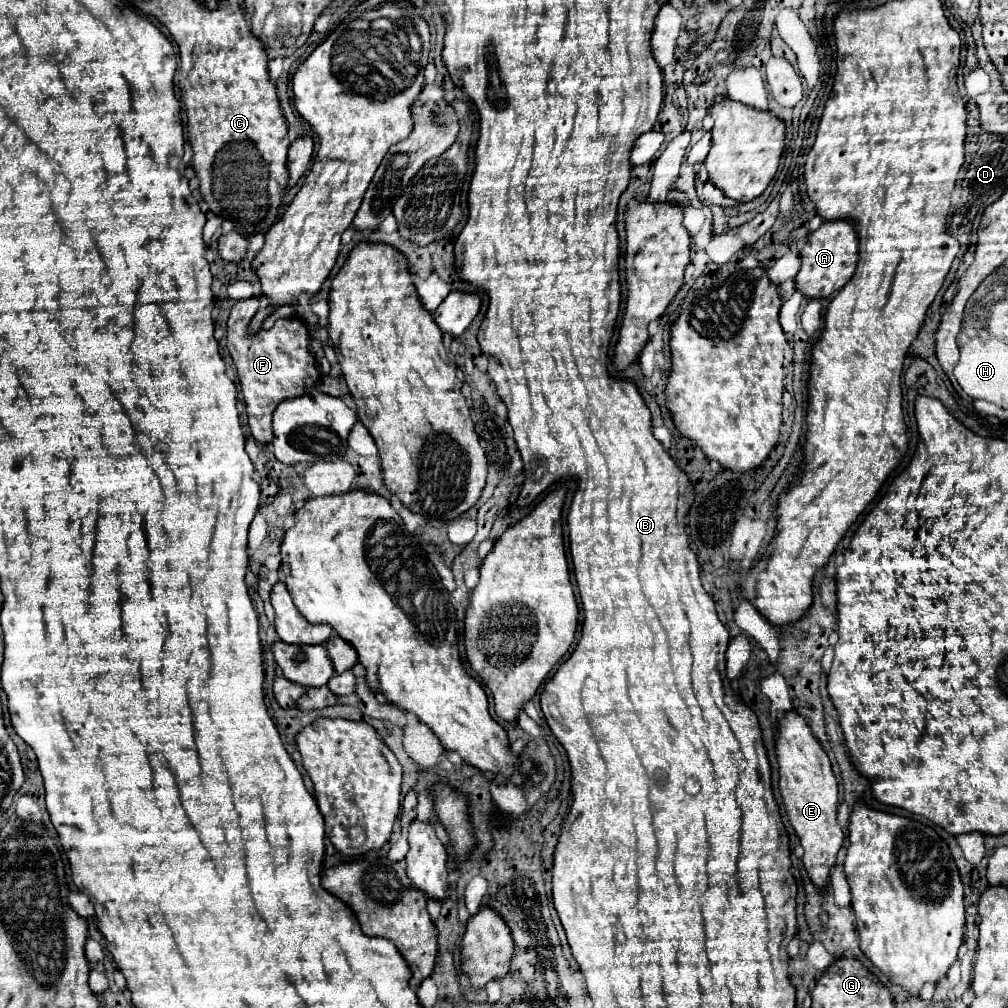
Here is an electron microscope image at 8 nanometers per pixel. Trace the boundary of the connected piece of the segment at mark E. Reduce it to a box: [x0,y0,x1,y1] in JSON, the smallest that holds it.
[776,710,844,888]

